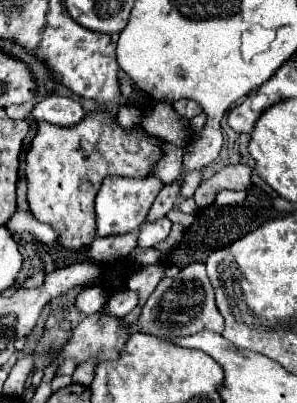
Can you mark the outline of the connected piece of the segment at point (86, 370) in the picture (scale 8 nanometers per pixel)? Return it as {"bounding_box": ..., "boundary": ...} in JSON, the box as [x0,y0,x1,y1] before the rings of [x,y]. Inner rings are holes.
{"bounding_box":[72,358,96,386],"boundary":[[[93,358],[80,364],[72,375],[73,383],[89,386],[93,380],[95,365],[96,360]]]}

